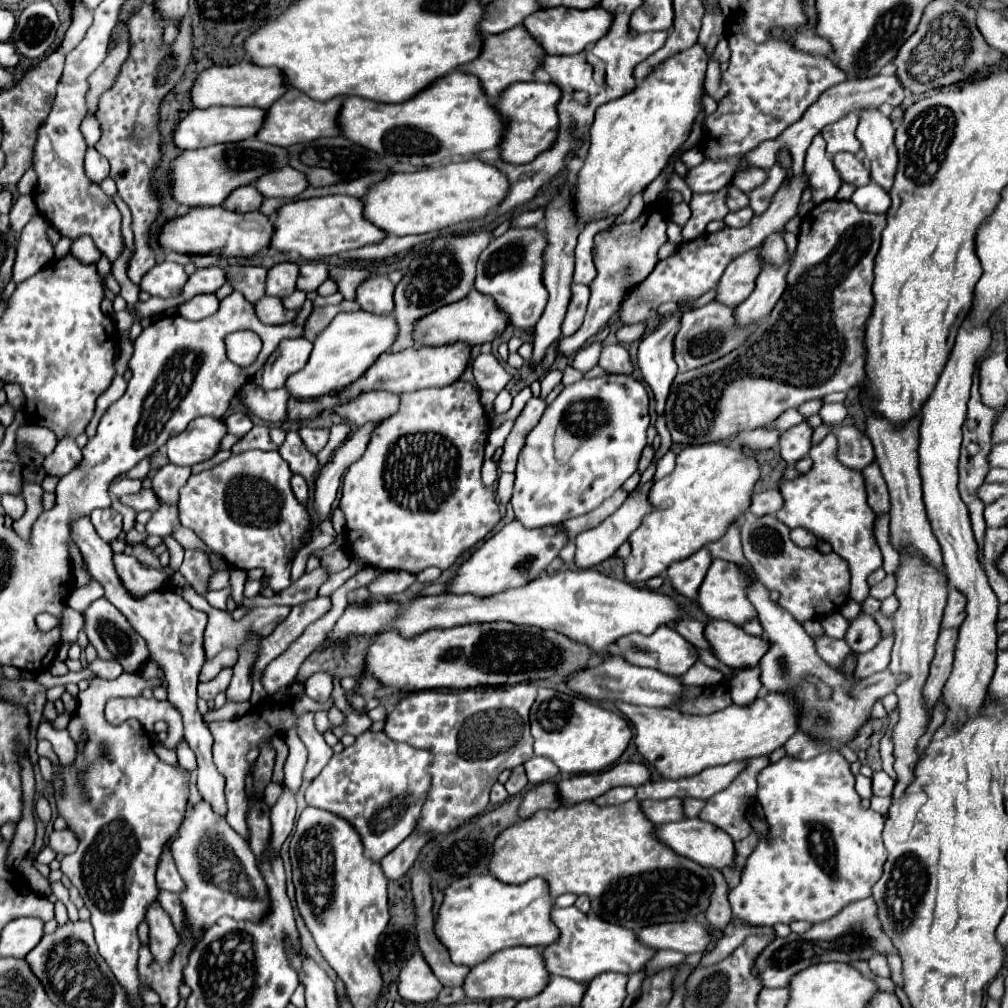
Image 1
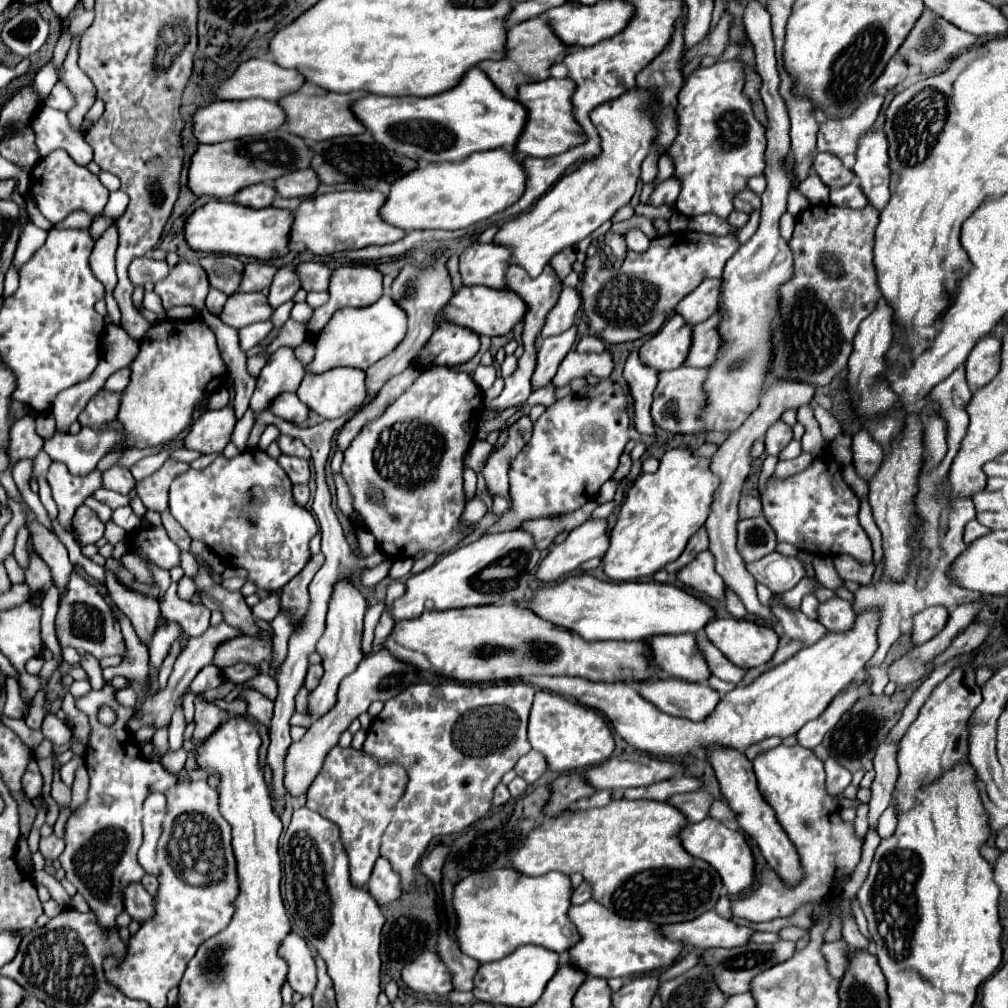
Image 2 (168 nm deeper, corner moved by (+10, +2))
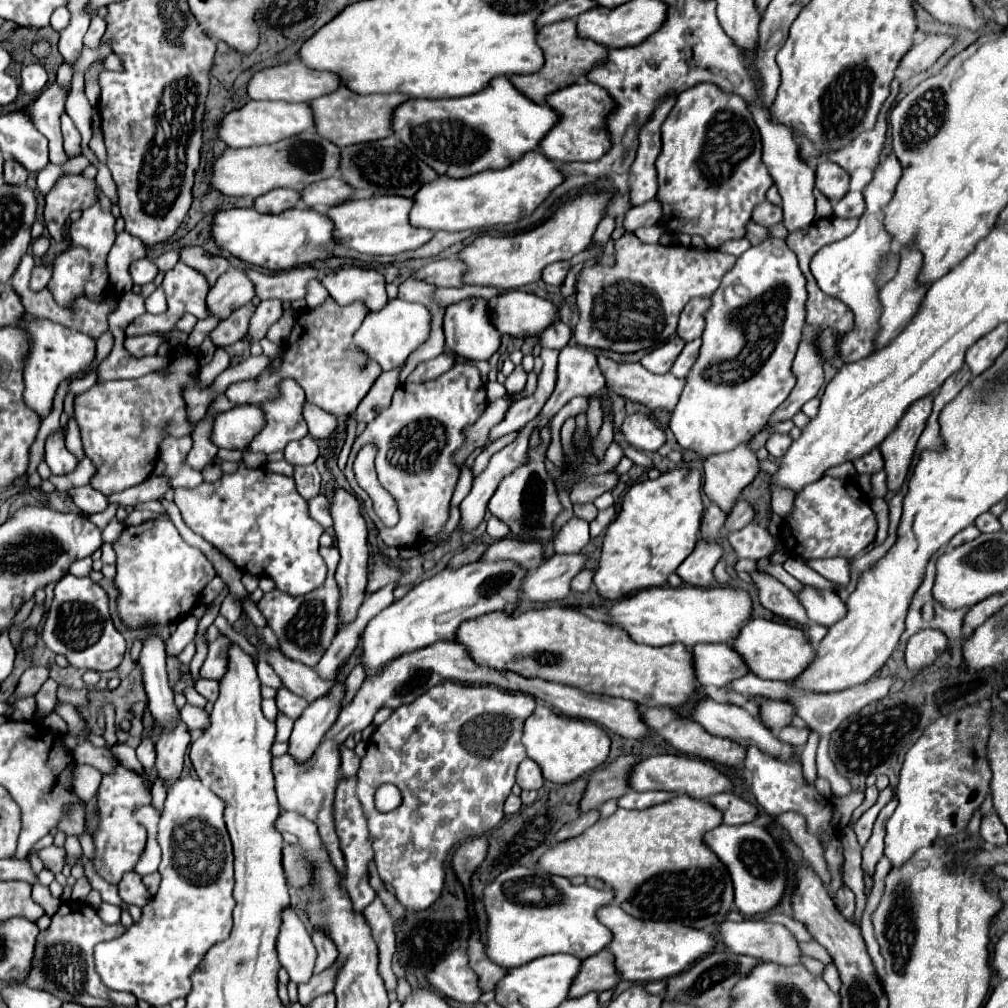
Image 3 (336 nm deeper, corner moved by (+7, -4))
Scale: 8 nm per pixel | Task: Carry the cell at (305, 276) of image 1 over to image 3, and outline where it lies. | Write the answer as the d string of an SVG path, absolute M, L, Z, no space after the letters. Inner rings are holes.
M261 301L261 305L257 307L257 311L253 313L251 321L249 321L249 331L247 335L251 337L251 341L261 341L267 335L267 329L281 317L283 309L281 309L281 301Z

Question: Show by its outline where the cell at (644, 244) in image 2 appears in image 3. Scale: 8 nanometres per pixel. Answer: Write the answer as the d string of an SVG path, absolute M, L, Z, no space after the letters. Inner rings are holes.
M695 85L677 97L675 107L661 127L661 139L663 149L655 161L659 185L655 199L661 203L663 213L653 227L643 227L641 231L635 231L635 235L643 243L657 243L663 233L699 235L709 249L717 249L729 239L743 239L753 209L767 201L765 193L773 185L773 179L761 161L761 135L757 133L757 125L745 101L737 95L723 93L717 85Z

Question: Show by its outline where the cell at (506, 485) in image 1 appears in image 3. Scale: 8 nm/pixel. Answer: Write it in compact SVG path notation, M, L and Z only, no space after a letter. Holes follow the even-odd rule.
M495 517L487 521L487 535L493 539L503 539L507 535L507 525Z

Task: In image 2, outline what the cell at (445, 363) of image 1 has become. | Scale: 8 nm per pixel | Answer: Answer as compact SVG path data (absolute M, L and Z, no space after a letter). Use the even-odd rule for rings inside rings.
M444 323L434 331L430 343L416 355L414 363L422 369L430 369L434 365L440 367L456 367L470 361L480 347L478 335L458 325Z

